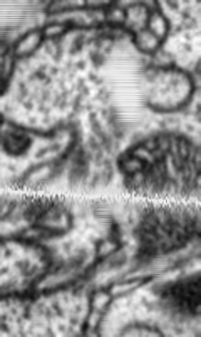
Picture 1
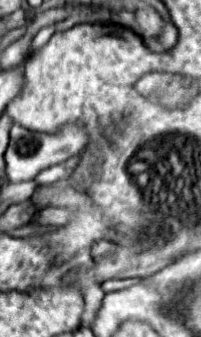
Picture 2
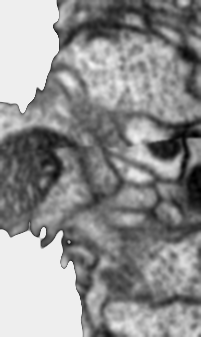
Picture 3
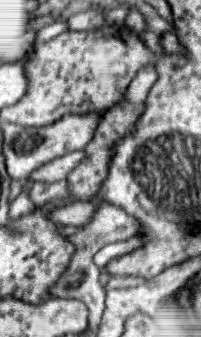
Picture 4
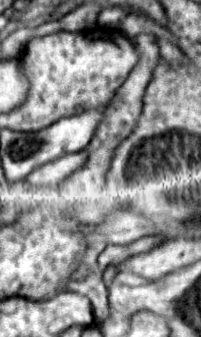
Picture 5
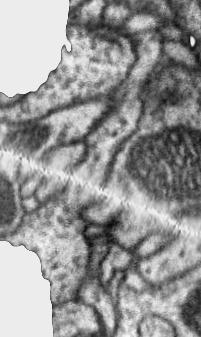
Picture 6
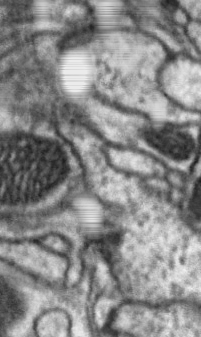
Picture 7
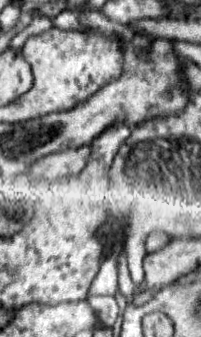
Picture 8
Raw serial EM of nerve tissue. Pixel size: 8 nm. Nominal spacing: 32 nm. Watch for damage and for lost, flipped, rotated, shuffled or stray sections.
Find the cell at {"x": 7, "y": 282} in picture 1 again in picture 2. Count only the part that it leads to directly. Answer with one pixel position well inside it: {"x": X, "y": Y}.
{"x": 13, "y": 264}

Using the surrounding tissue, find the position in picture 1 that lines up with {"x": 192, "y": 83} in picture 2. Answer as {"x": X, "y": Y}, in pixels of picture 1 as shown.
{"x": 184, "y": 79}

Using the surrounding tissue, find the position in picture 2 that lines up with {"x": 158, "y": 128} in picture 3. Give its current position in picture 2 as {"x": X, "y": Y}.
{"x": 56, "y": 132}

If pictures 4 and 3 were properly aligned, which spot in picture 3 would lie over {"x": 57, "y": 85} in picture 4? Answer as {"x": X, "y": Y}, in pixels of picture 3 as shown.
{"x": 155, "y": 83}

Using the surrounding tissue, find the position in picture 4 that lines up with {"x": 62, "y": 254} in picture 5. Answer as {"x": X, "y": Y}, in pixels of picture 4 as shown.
{"x": 56, "y": 258}

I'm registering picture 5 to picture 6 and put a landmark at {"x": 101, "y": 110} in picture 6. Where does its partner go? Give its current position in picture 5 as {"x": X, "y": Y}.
{"x": 102, "y": 115}

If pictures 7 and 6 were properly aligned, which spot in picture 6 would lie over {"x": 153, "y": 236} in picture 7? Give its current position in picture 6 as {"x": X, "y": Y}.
{"x": 54, "y": 239}

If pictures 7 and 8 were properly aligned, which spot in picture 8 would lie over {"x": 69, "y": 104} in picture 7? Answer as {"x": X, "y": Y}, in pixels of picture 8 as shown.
{"x": 120, "y": 104}

